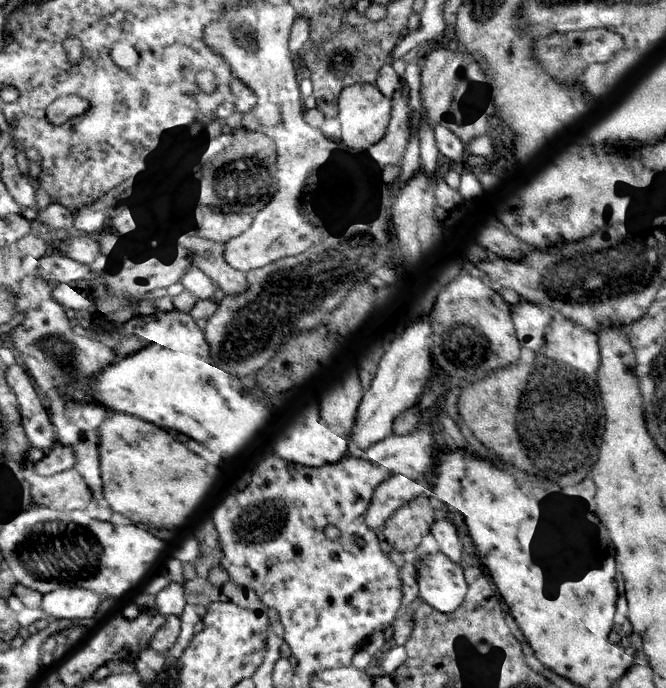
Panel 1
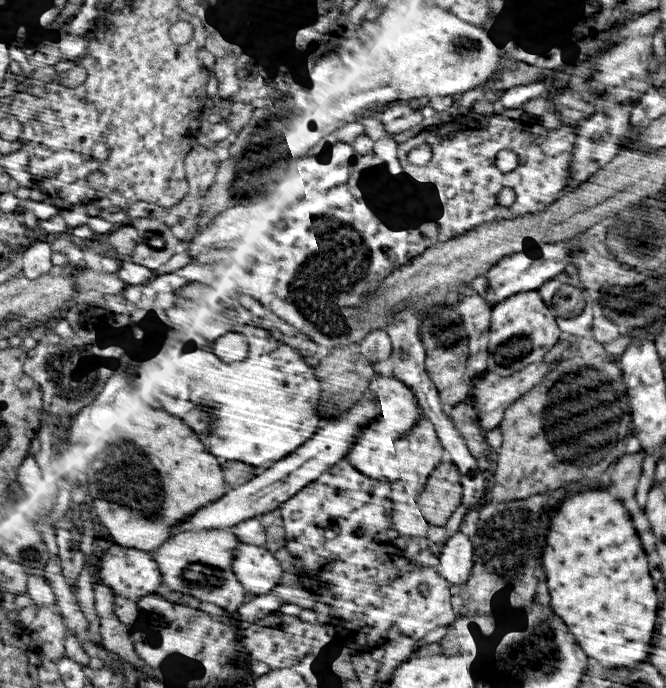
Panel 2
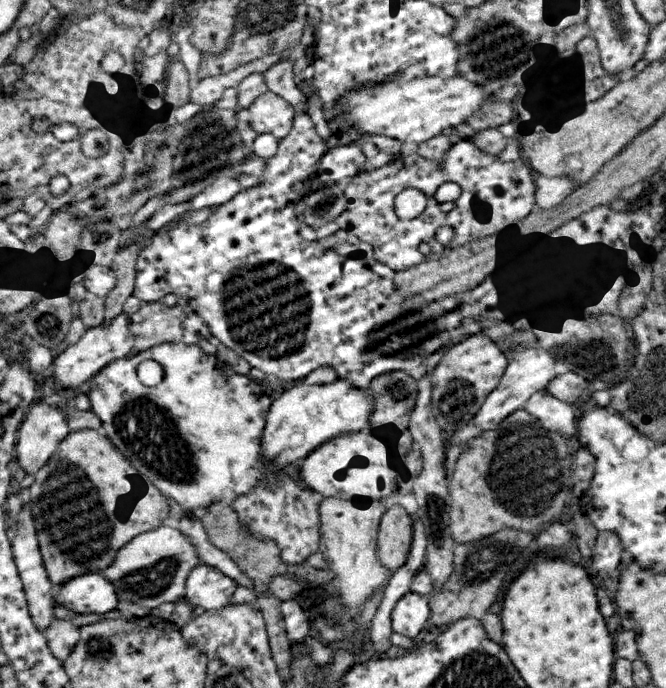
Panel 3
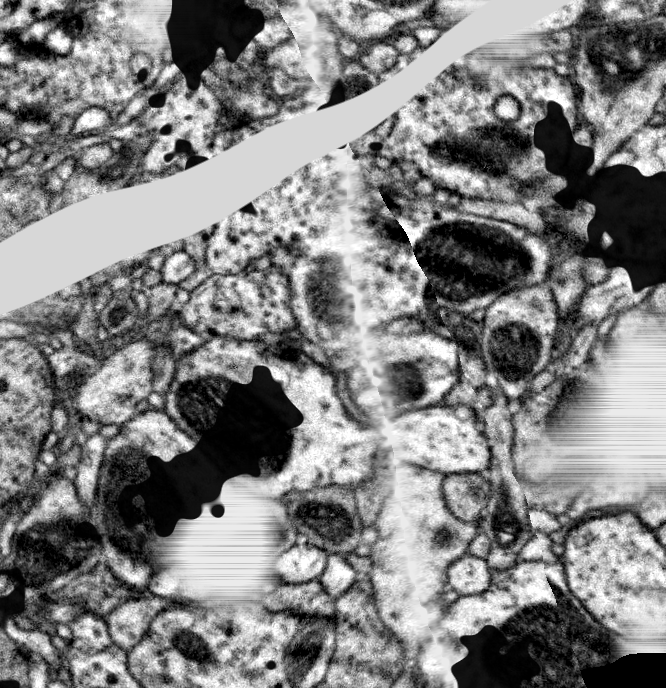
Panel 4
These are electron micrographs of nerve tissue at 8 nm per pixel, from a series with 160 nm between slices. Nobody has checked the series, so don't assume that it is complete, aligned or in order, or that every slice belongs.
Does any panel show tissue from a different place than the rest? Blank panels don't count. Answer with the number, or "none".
none

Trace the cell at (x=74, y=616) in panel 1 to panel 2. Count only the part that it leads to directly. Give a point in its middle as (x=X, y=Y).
(x=130, y=573)

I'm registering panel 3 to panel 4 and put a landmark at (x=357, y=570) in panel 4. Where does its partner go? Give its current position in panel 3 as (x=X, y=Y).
(x=291, y=606)

